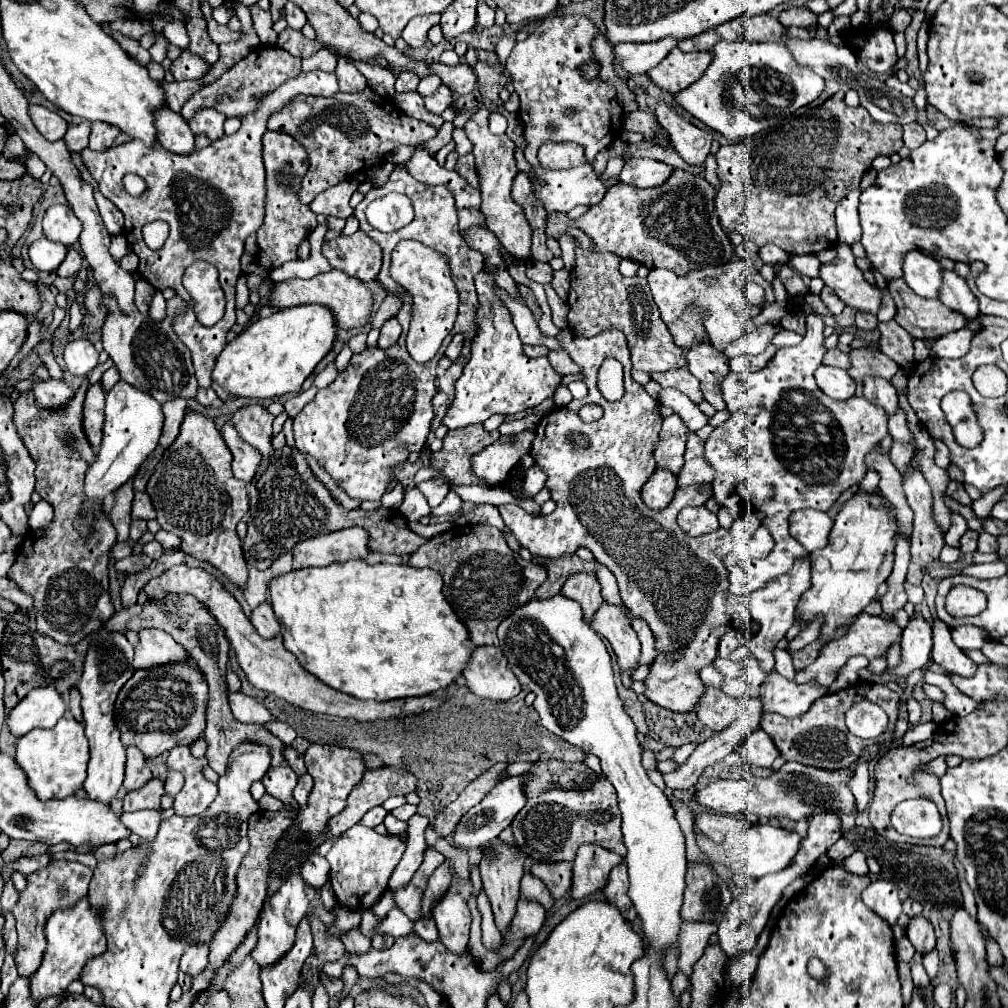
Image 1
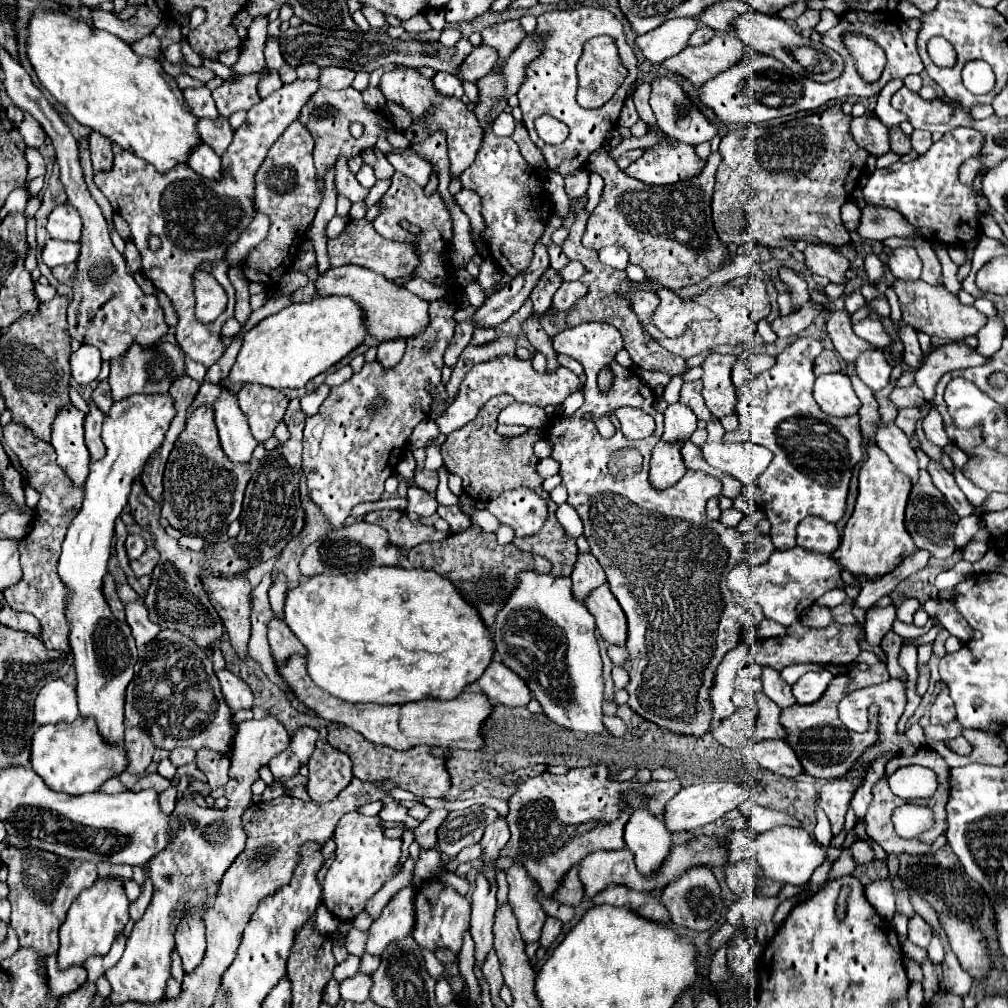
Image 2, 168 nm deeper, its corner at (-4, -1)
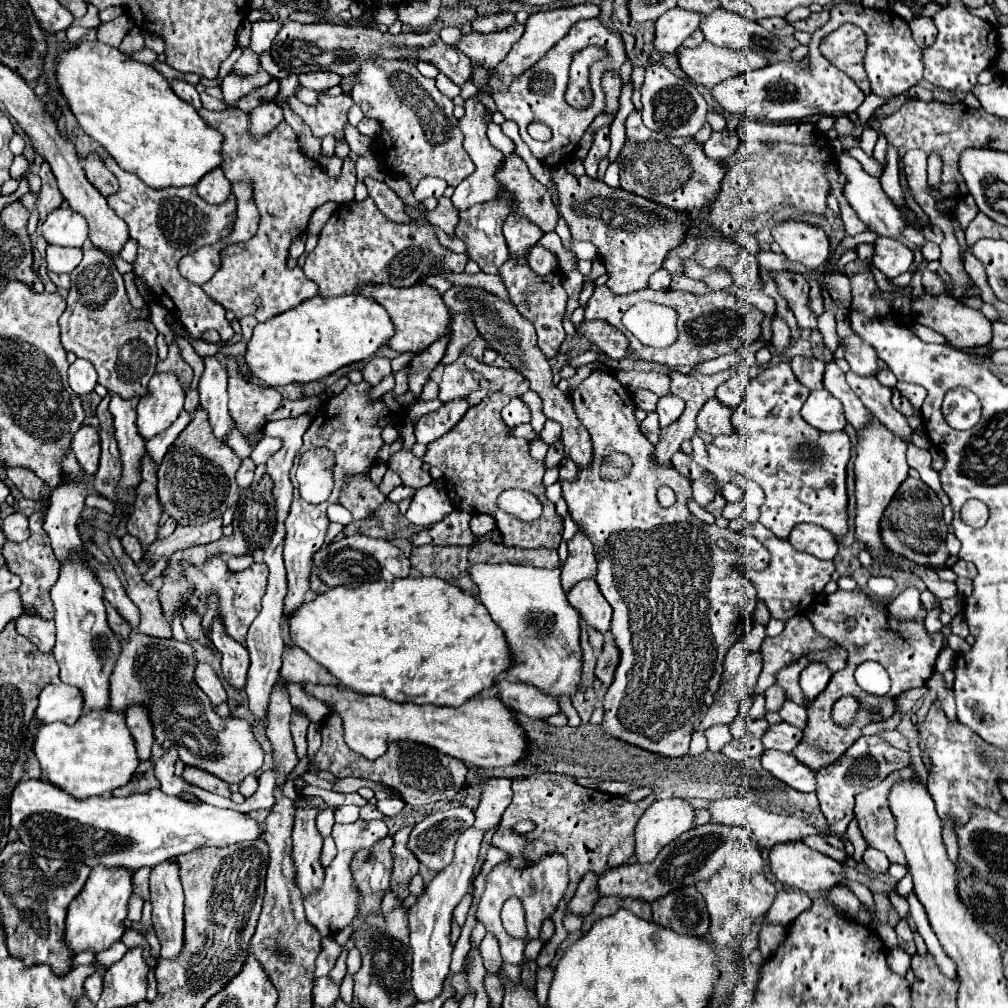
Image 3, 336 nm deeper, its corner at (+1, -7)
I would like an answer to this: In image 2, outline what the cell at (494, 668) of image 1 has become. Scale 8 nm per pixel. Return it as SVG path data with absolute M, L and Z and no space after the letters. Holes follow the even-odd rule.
M492 660L482 678L478 680L482 692L490 698L492 704L508 704L508 706L528 706L532 700L532 692L512 670L508 670L500 660Z

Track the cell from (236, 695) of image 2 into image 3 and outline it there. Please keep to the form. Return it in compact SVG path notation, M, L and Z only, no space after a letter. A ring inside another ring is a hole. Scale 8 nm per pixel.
M197 664L195 682L197 682L199 688L203 688L203 692L211 698L213 706L219 706L219 704L223 704L223 702L229 700L221 678L213 672L213 668L211 668L209 664Z

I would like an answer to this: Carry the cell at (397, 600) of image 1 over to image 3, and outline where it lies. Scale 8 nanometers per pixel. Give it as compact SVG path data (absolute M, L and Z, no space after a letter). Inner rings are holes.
M399 578L393 582L375 580L375 582L367 582L367 584L357 584L357 586L335 586L335 588L329 588L327 592L319 594L315 600L305 602L293 614L289 614L285 620L285 628L289 630L291 640L299 648L303 648L315 662L325 666L337 678L337 686L341 686L343 690L359 692L359 694L383 696L391 702L417 702L417 700L421 700L419 696L427 696L427 704L433 704L433 706L461 706L465 700L477 696L483 688L493 686L497 676L509 668L507 660L511 660L503 630L499 630L493 624L485 606L479 600L475 600L473 596L465 594L459 586L447 584L445 580L439 580L439 578Z

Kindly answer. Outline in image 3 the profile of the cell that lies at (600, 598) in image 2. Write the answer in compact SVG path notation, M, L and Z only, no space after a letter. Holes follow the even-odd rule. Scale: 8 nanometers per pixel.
M593 578L583 580L575 588L571 588L567 592L567 600L591 628L595 628L601 634L609 632L613 610L599 592L599 586Z

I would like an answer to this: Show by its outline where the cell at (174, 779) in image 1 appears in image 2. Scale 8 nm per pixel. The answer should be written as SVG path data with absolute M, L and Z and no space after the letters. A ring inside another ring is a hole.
M174 748L174 750L170 752L170 760L172 760L172 764L174 764L176 768L186 766L188 760L194 760L194 756L196 756L196 752L194 752L192 748Z

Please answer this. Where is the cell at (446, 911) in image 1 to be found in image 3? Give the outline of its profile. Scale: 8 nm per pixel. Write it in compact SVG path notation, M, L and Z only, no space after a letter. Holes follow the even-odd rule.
M469 828L465 830L455 848L453 862L439 872L423 890L423 894L417 898L417 902L407 908L407 922L409 922L409 938L413 948L413 992L419 1002L433 1000L441 994L443 983L449 974L453 944L451 944L451 914L453 908L459 904L459 900L467 894L469 878L473 874L473 866L479 856L479 848L483 842L483 832Z

